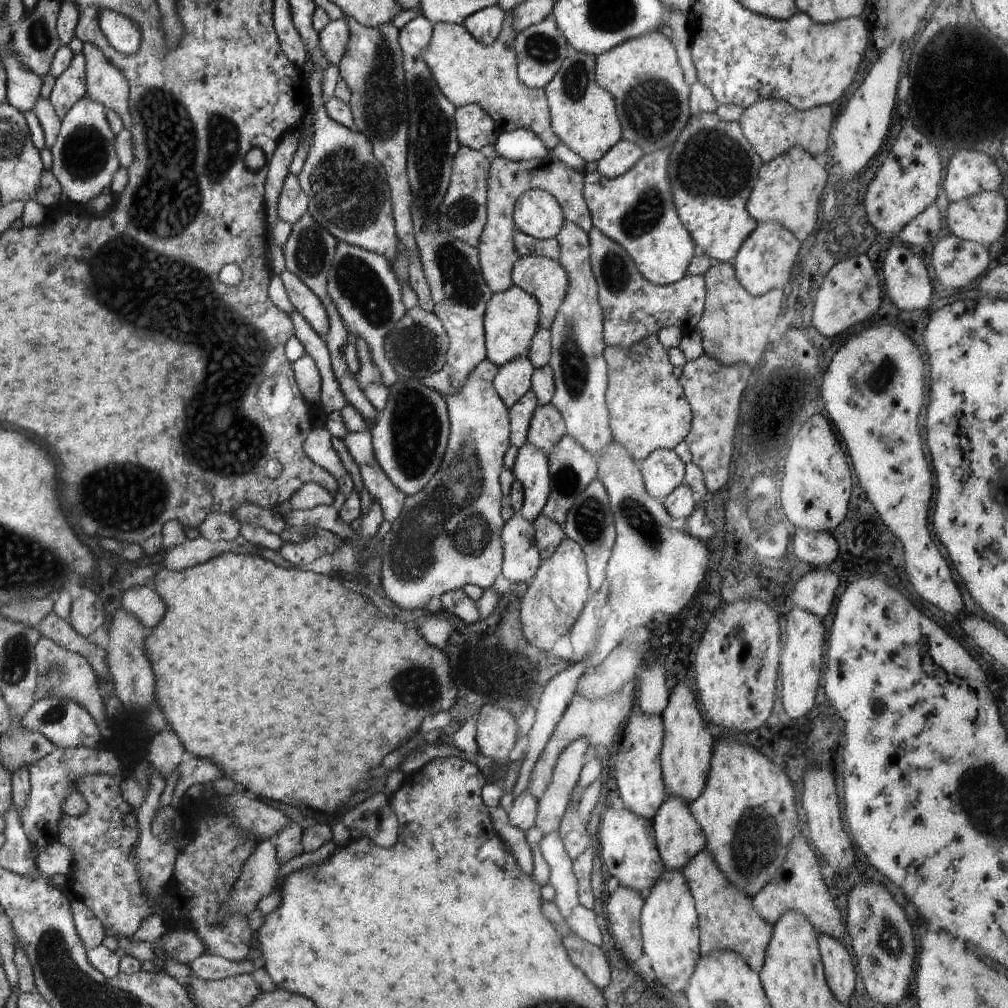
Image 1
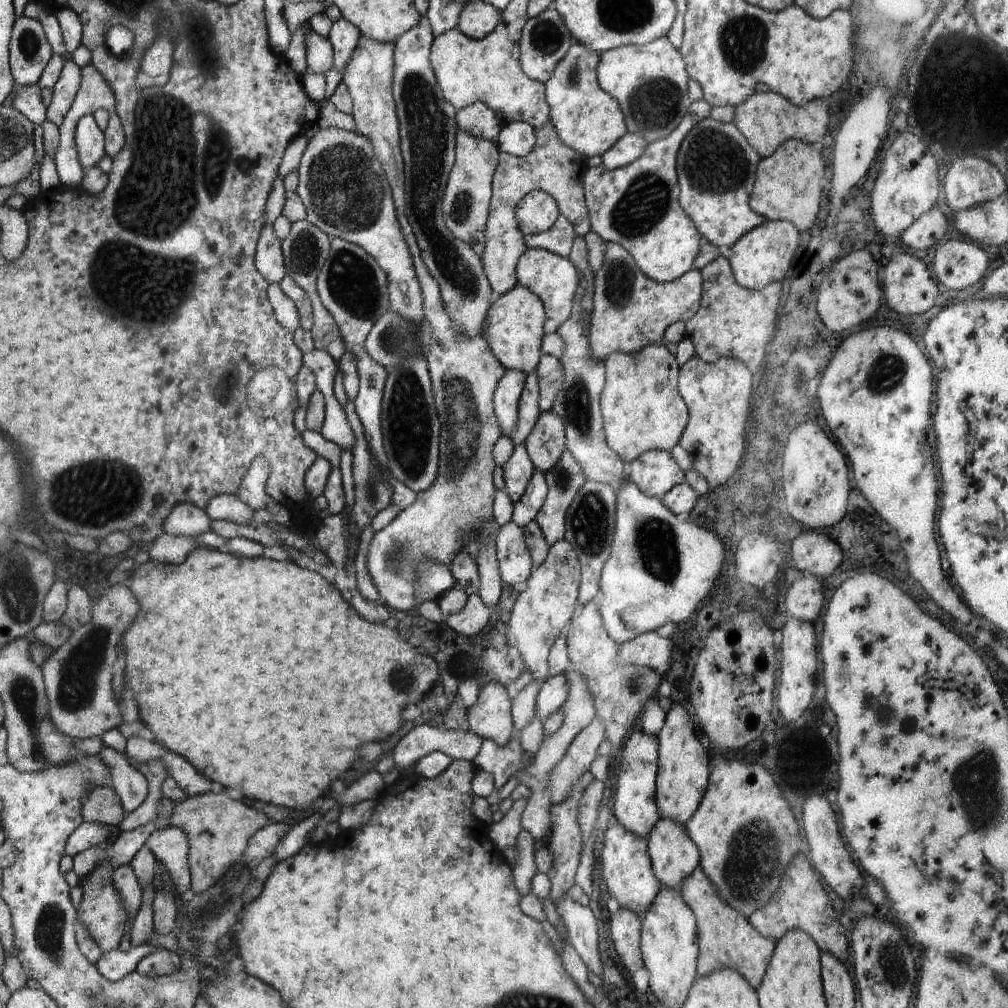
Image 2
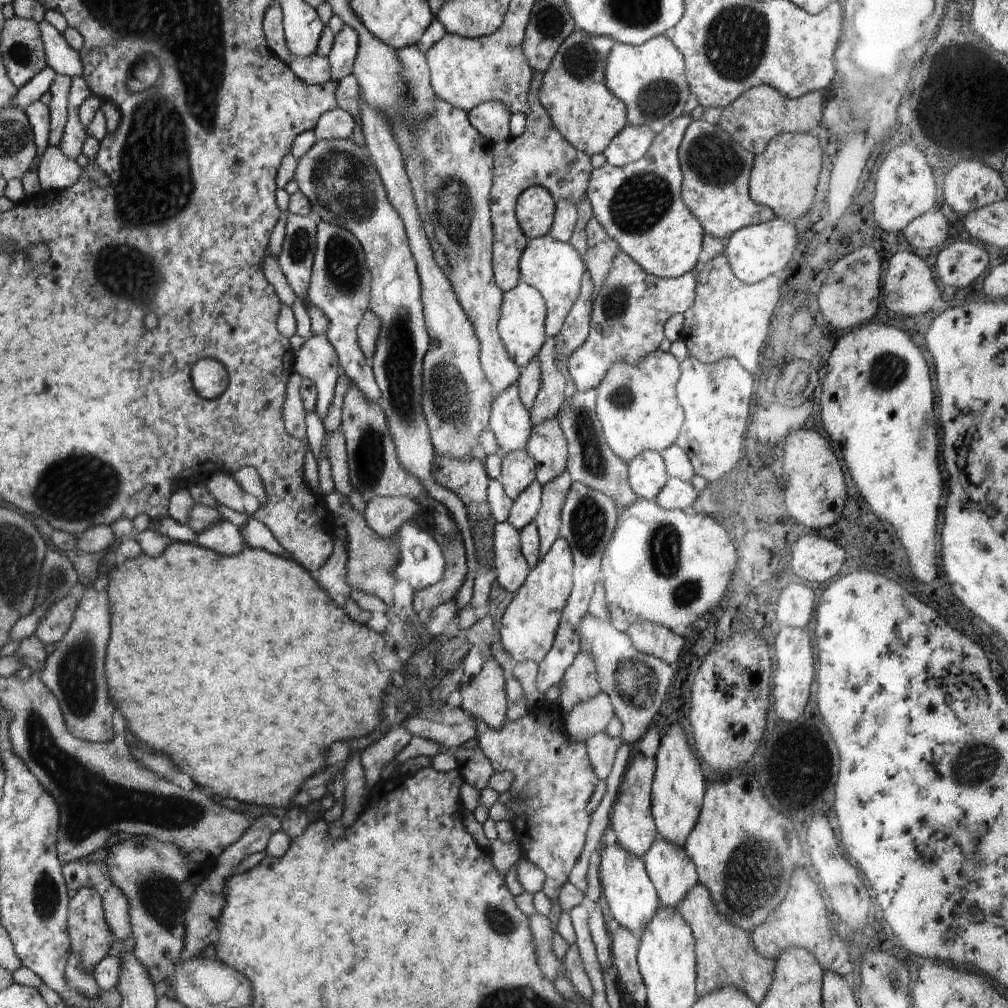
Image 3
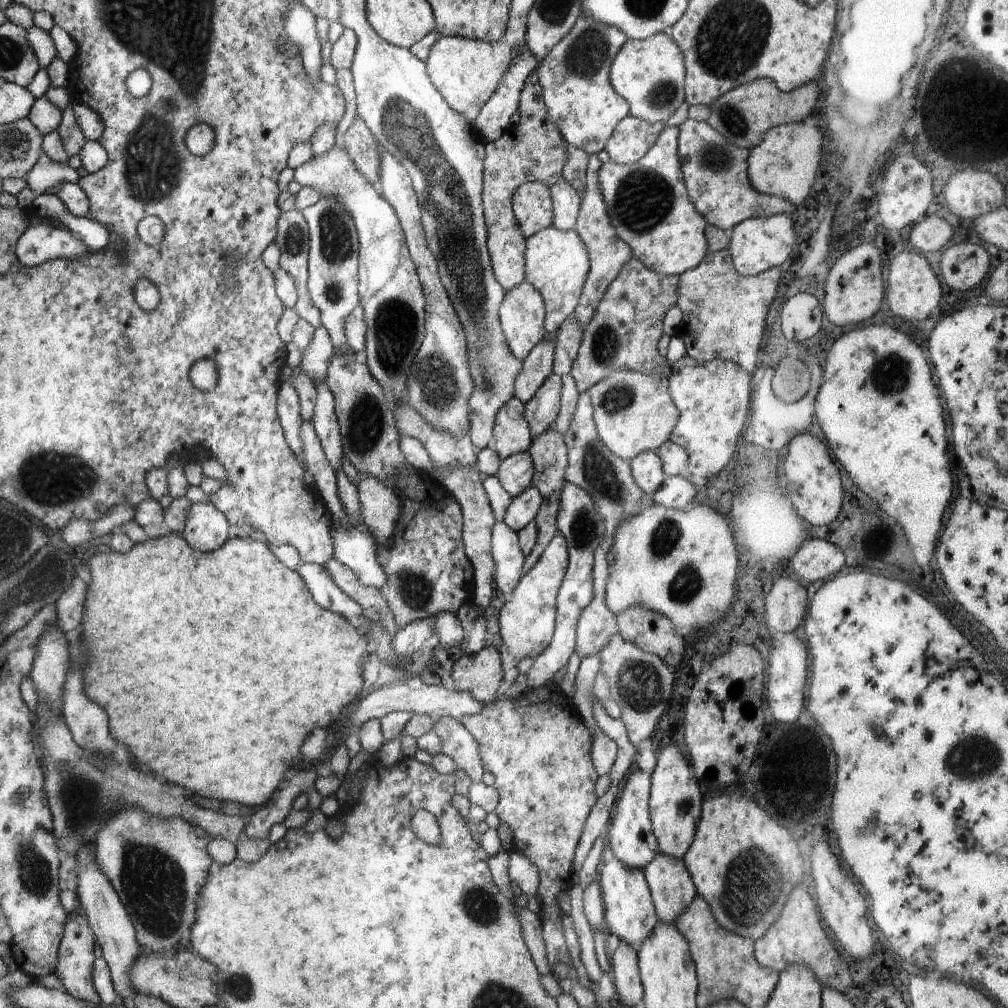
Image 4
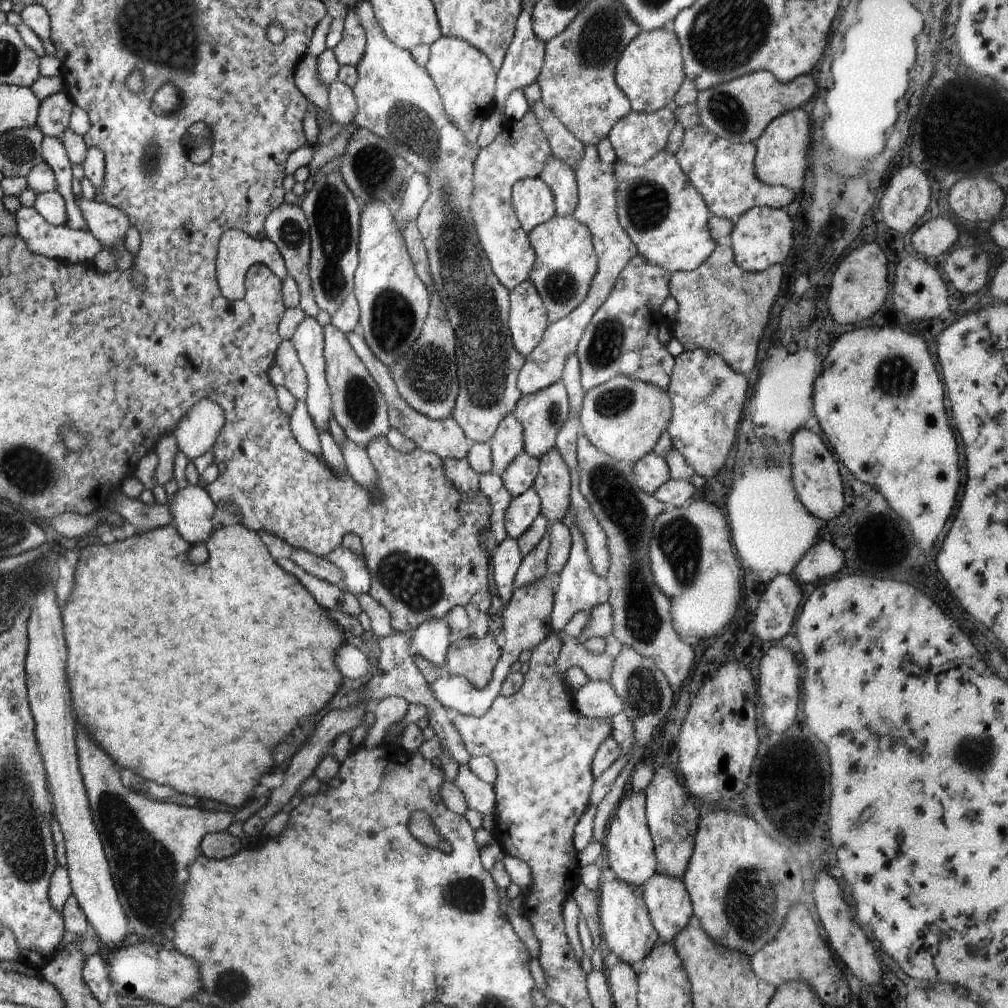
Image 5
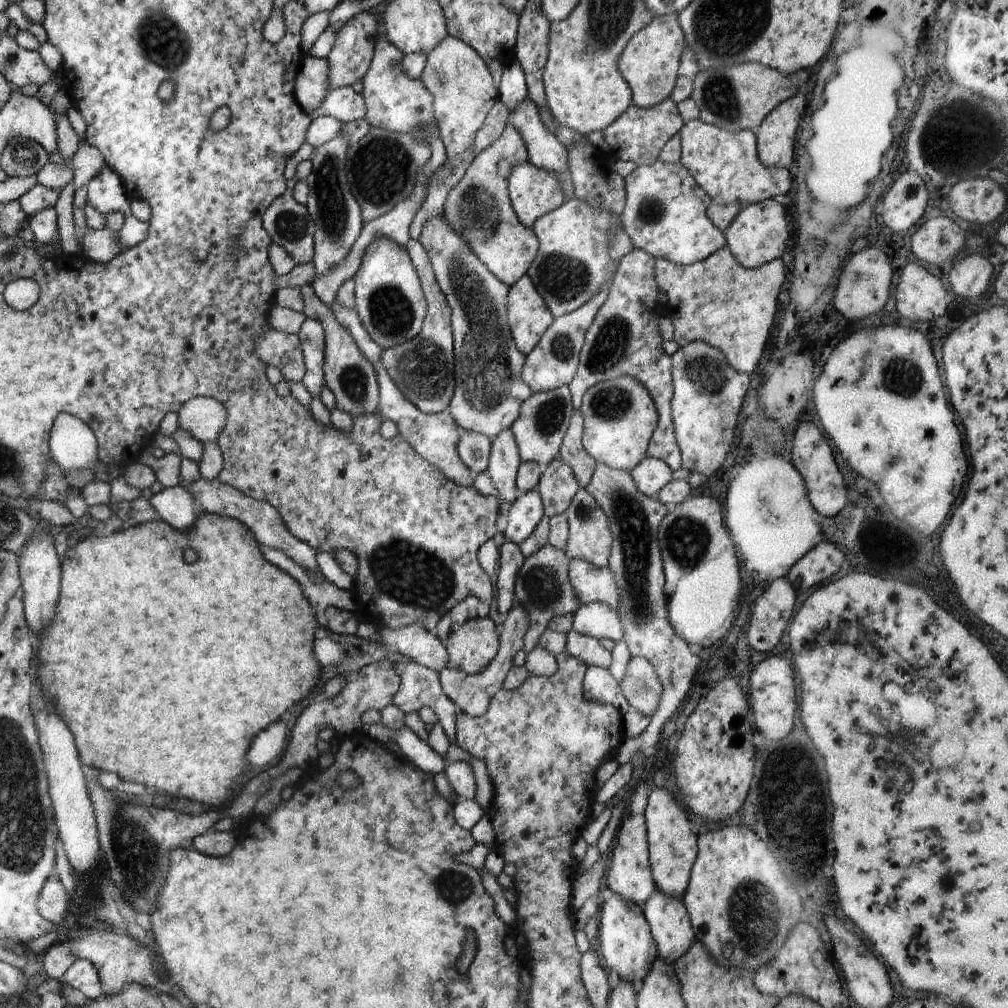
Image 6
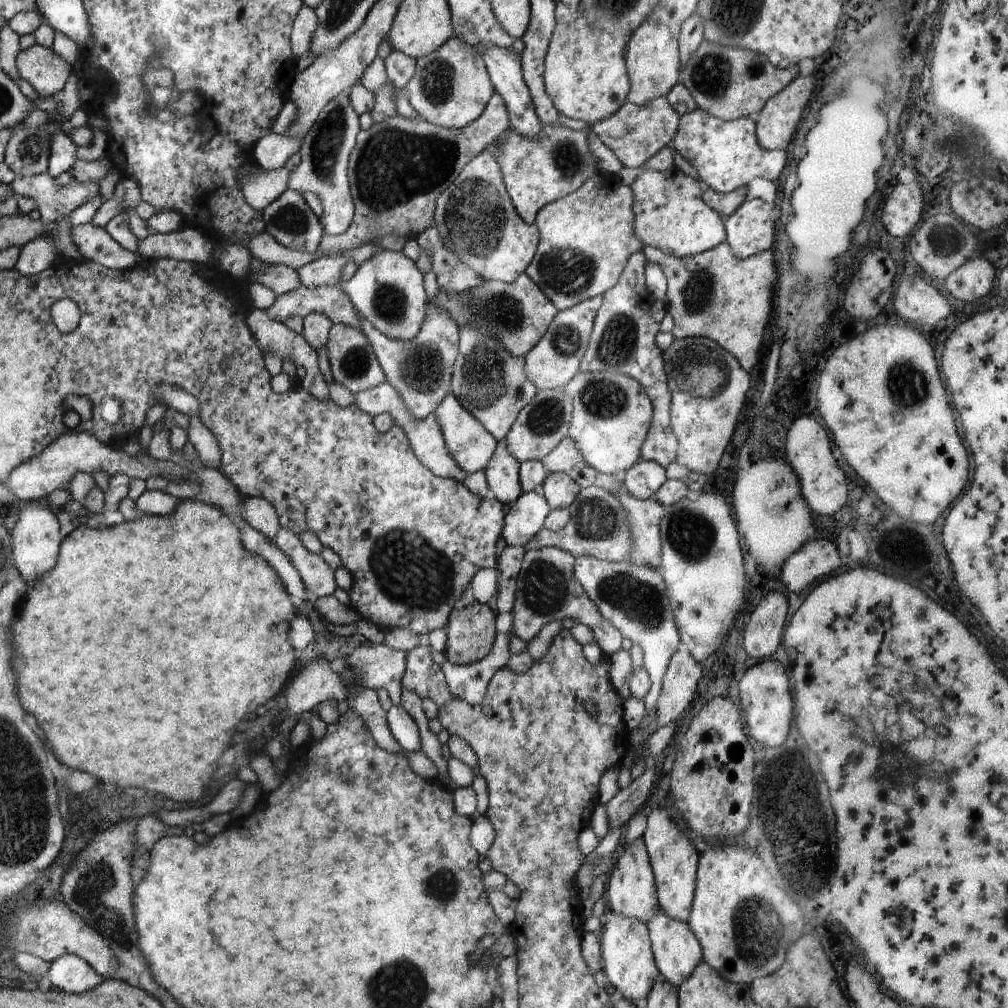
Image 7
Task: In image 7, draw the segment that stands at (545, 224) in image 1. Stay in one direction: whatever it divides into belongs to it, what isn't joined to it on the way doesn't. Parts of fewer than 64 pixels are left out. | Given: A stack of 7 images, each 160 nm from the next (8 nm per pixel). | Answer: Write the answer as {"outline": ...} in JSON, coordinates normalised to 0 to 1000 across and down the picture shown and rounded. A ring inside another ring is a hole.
{"outline":[[[538,121],[537,124],[537,133],[530,140],[513,134],[506,126],[488,143],[495,147],[493,160],[512,210],[525,223],[531,222],[532,211],[539,204],[572,189],[592,172],[592,161],[584,148],[582,130]]]}

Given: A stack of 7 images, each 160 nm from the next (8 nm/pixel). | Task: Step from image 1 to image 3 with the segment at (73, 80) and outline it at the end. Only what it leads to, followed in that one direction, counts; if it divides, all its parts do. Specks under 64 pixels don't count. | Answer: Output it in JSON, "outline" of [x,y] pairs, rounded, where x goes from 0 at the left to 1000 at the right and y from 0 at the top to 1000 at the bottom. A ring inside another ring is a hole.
{"outline":[[[56,72],[49,90],[51,98],[48,103],[51,118],[49,125],[49,141],[58,145],[66,122],[67,94],[70,88],[70,77]]]}

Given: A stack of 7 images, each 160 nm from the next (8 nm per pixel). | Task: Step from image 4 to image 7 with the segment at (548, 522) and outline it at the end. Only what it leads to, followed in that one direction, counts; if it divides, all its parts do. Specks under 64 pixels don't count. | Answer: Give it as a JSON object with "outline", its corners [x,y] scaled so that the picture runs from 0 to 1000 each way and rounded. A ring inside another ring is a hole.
{"outline":[[[538,543],[521,547],[513,571],[511,596],[507,605],[507,625],[516,635],[525,638],[541,619],[567,613],[571,618],[583,621],[597,647],[607,650],[616,644],[617,628],[595,609],[593,602],[573,577],[569,566],[570,553],[564,548],[560,548],[560,545]]]}

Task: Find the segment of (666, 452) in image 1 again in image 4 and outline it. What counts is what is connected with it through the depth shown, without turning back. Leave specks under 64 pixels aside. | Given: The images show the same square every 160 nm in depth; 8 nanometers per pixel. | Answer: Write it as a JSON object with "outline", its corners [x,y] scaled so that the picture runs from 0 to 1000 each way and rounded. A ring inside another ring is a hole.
{"outline":[[[639,447],[625,457],[626,470],[630,479],[643,492],[649,490],[650,486],[660,475],[657,457],[650,447]]]}

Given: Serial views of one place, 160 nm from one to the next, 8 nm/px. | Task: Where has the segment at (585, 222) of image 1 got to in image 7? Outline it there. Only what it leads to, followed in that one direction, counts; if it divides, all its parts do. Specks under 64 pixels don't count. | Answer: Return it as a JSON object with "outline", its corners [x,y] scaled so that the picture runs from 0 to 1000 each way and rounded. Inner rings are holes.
{"outline":[[[485,144],[464,161],[456,170],[450,183],[447,183],[444,188],[436,192],[433,197],[431,218],[438,240],[448,247],[460,262],[468,265],[481,277],[509,281],[516,272],[521,270],[532,252],[535,228],[531,222],[522,222],[512,210],[499,180],[497,165],[493,160],[494,153],[495,147],[492,144]]]}

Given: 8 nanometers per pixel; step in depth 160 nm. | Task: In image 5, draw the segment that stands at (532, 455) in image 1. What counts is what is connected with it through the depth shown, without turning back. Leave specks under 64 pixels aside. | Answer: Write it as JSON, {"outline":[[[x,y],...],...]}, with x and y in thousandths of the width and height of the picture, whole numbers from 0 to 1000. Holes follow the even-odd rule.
{"outline":[[[526,483],[516,492],[508,494],[502,507],[501,525],[504,533],[513,534],[526,524],[537,510],[536,493],[530,483]]]}

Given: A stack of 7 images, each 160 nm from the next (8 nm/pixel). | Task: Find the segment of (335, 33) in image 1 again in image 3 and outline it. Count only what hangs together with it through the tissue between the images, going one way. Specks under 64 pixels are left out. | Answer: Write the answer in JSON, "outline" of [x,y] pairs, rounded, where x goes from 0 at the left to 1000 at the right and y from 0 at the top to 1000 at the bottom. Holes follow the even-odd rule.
{"outline":[[[341,24],[332,34],[325,60],[328,65],[328,79],[335,81],[342,75],[350,73],[350,65],[354,57],[356,36],[351,28]]]}

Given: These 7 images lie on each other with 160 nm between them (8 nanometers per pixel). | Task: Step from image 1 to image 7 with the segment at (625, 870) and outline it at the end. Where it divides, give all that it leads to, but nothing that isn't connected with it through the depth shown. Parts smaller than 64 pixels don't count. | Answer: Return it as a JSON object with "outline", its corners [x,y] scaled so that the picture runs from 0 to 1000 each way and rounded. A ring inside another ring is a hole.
{"outline":[[[605,905],[599,910],[594,930],[600,974],[615,982],[618,990],[625,994],[629,995],[634,990],[642,990],[650,972],[656,968],[650,955],[642,917],[630,911]]]}

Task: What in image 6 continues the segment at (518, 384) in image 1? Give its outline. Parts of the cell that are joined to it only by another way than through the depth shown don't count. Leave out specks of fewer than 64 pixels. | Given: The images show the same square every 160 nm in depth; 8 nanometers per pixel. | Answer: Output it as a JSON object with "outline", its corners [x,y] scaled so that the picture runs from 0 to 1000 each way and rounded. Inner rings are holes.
{"outline":[[[507,424],[501,425],[487,438],[487,449],[482,468],[486,471],[495,491],[507,500],[516,491],[512,480],[516,459],[514,441],[508,426]]]}

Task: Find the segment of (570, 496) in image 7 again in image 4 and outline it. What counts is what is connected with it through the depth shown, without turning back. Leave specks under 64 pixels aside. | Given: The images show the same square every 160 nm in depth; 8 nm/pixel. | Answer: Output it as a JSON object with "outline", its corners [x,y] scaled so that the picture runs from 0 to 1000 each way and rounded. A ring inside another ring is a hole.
{"outline":[[[550,425],[528,435],[524,446],[529,454],[530,472],[528,482],[543,495],[550,489],[556,490],[563,465],[563,442],[559,433]]]}

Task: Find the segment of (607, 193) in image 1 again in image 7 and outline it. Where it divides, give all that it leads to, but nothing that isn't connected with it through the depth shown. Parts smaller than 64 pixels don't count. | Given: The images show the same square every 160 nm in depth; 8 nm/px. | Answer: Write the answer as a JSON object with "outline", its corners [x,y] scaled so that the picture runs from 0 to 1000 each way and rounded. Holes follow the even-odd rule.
{"outline":[[[670,163],[660,170],[639,168],[624,186],[628,192],[629,232],[639,245],[680,255],[697,251],[721,238],[715,214],[697,199],[699,186]]]}

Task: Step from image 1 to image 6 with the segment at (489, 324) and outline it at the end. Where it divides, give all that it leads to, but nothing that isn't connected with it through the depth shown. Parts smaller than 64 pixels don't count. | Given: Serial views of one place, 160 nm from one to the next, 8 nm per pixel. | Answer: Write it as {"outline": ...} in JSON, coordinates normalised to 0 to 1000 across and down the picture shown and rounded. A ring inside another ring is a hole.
{"outline":[[[523,272],[505,285],[503,316],[511,342],[521,352],[551,316]]]}

